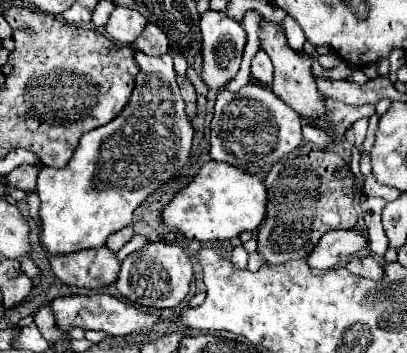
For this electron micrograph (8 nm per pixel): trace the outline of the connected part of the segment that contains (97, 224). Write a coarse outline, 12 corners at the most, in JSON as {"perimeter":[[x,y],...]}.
{"perimeter":[[172,55],[36,193],[50,253],[102,247],[190,165]]}

